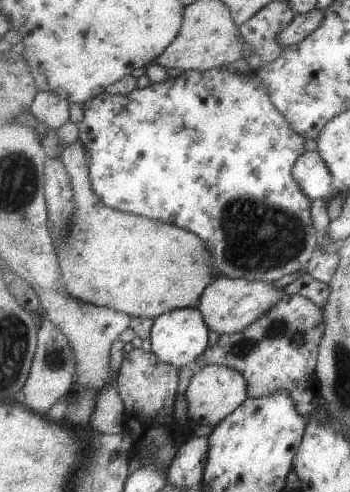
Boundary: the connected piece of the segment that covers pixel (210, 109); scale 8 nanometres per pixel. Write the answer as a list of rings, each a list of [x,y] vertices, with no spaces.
[[[228,65],[212,70],[189,70],[177,72],[162,82],[152,82],[146,88],[137,88],[129,95],[113,95],[104,91],[99,97],[85,104],[85,117],[80,124],[80,139],[86,145],[91,157],[91,177],[93,189],[109,207],[139,213],[141,209],[151,219],[169,221],[175,225],[185,225],[187,229],[199,234],[213,249],[214,268],[217,276],[225,274],[232,278],[245,278],[251,281],[259,279],[273,282],[283,279],[285,275],[305,270],[307,263],[317,255],[318,227],[313,213],[314,199],[305,193],[303,186],[294,176],[295,164],[307,152],[303,137],[288,120],[288,117],[277,107],[270,87],[258,71],[239,72]]]

